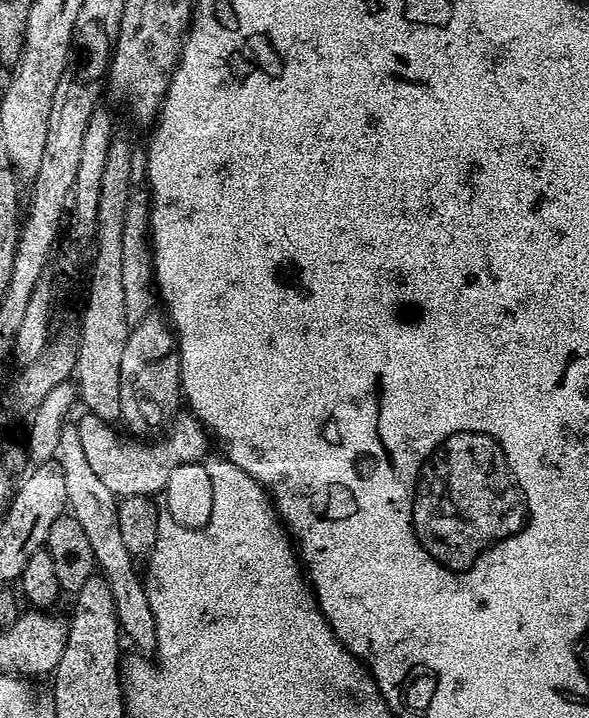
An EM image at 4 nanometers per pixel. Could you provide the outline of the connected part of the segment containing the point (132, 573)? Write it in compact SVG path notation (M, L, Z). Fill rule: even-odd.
M68 422L64 425L61 438L58 439L55 459L66 478L70 515L78 518L78 523L90 542L90 550L94 550L99 571L114 594L116 619L120 622L123 635L127 639L129 636L141 648L137 648L141 653L151 653L156 647L154 616L146 598L141 573L136 573L136 568L132 565L134 556L126 550L126 545L122 542L121 529L118 526L118 498L94 475L94 469L90 467L90 462L82 451L82 438L78 438L75 423Z

